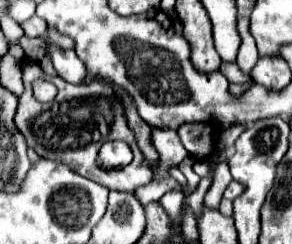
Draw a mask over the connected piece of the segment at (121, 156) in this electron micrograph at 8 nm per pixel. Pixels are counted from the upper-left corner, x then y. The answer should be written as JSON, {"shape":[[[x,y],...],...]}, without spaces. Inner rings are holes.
{"shape":[[[106,142],[100,148],[98,164],[104,168],[124,168],[132,162],[132,150],[126,142]]]}

